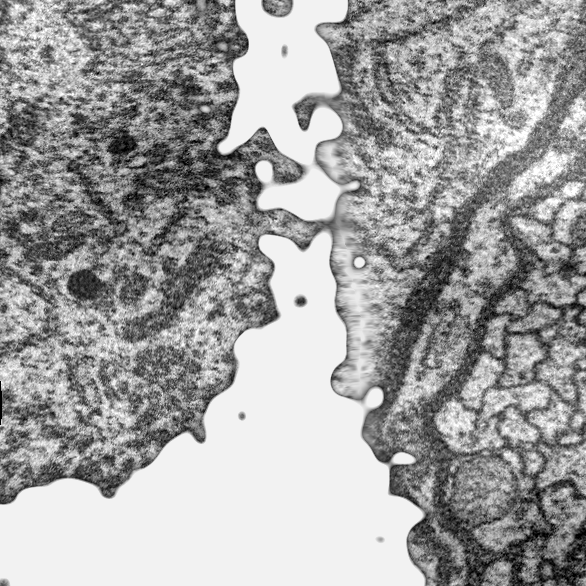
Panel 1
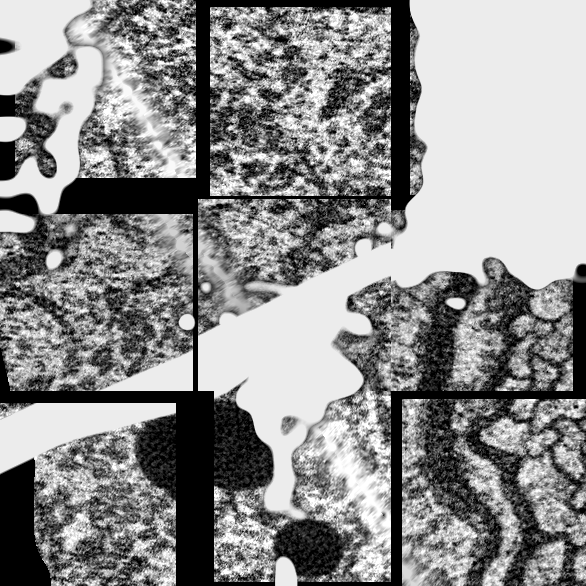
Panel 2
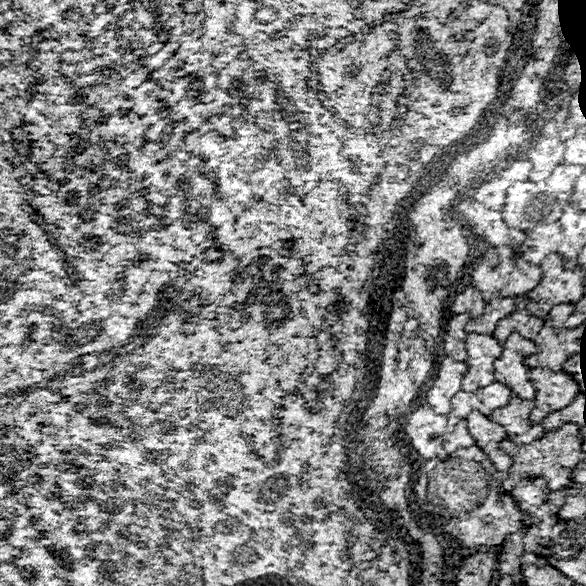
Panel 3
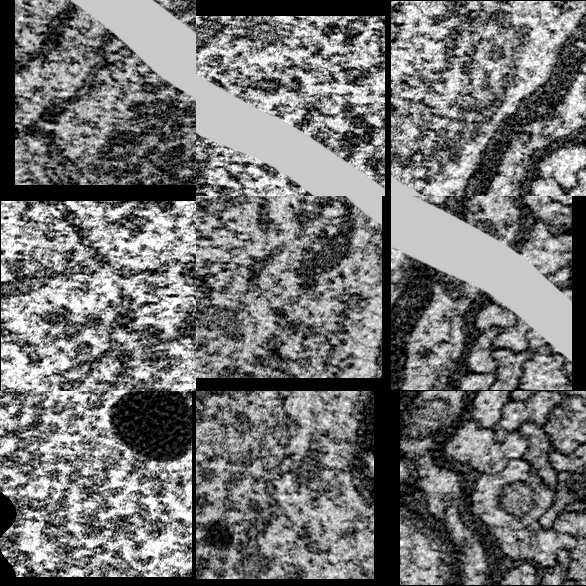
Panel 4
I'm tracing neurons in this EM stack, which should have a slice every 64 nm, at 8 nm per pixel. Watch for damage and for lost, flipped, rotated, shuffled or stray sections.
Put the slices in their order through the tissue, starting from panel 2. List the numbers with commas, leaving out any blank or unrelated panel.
2, 4, 3, 1

